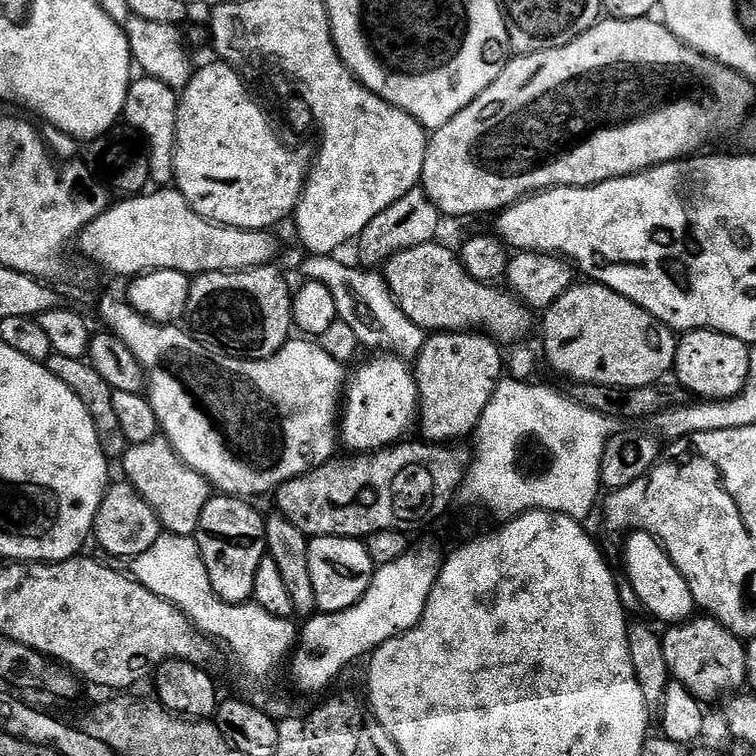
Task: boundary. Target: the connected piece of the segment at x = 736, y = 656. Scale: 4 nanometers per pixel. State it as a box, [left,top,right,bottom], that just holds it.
[662,615,748,702]

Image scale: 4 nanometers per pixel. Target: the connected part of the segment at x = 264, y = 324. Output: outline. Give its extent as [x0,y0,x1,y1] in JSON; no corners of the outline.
[188,267,294,360]

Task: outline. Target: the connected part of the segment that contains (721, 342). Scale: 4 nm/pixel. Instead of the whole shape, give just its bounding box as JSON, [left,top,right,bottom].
[674,328,752,402]

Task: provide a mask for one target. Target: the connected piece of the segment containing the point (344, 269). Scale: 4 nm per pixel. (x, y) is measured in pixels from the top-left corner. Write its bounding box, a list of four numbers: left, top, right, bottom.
[300,255,426,358]

